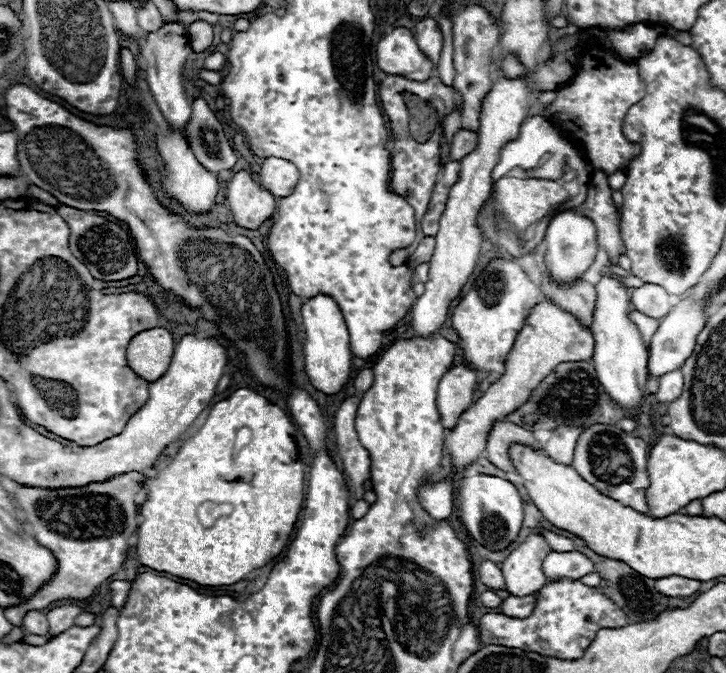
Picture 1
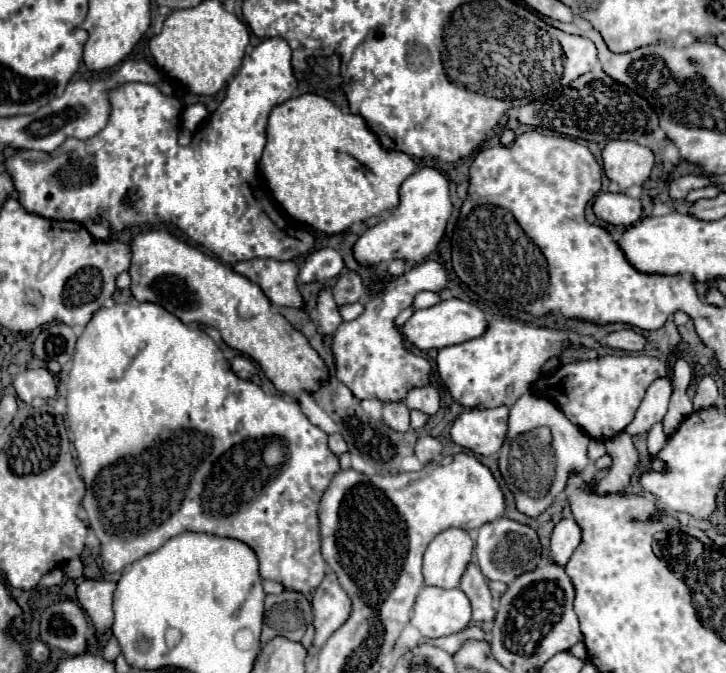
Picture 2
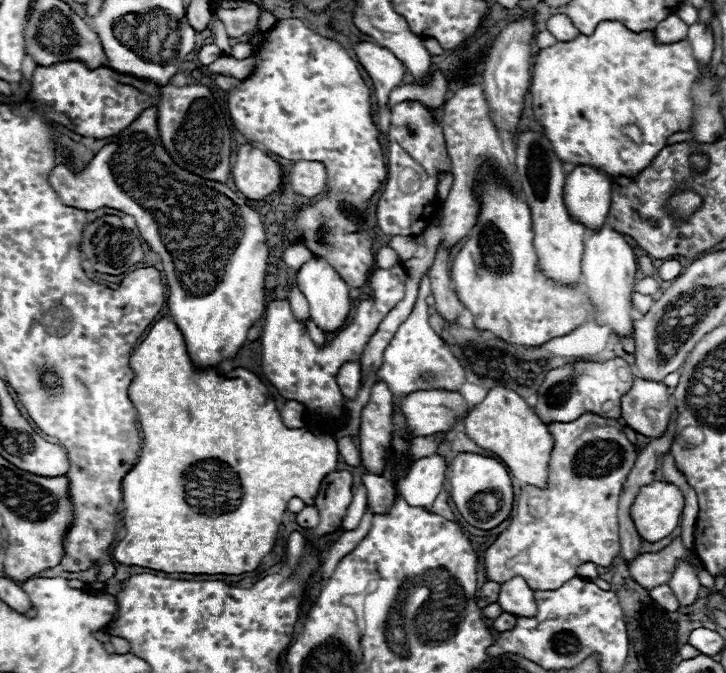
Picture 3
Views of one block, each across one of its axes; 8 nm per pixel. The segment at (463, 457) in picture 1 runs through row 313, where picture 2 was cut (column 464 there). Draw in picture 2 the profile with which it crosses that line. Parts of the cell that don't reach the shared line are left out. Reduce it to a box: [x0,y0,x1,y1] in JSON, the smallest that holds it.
[424,528,472,588]

